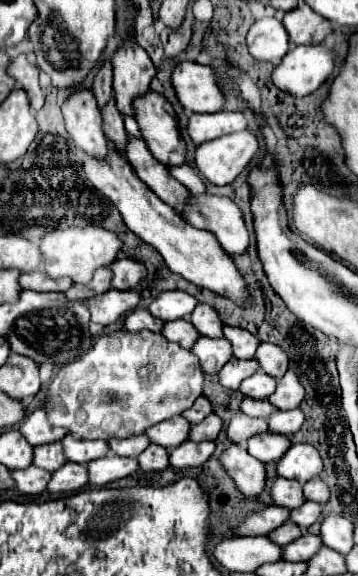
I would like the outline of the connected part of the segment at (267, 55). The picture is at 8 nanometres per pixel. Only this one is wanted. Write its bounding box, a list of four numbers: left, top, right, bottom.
[247,18,289,64]

